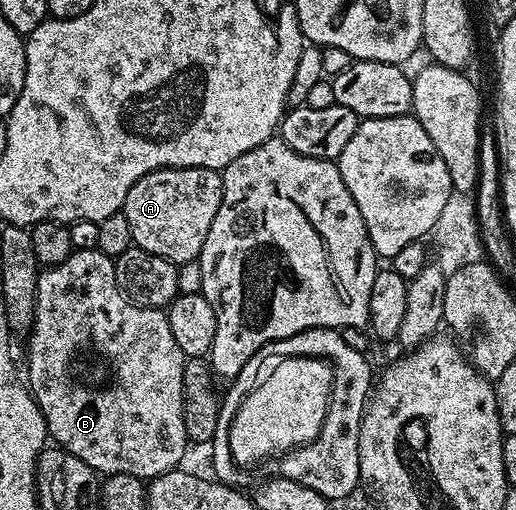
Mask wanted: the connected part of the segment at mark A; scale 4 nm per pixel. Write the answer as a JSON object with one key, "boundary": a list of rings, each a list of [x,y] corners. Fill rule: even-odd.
{"boundary":[[[160,168],[139,178],[135,186],[127,190],[123,209],[131,226],[134,245],[151,254],[159,254],[159,258],[167,258],[178,266],[188,260],[197,260],[203,250],[207,230],[211,230],[211,222],[215,222],[215,214],[221,205],[221,178],[222,173],[216,168]]]}

